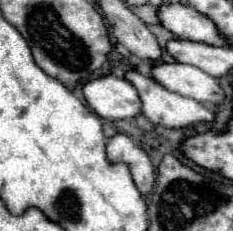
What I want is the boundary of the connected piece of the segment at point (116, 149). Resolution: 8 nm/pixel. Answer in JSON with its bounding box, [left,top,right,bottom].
[107,133,155,195]

